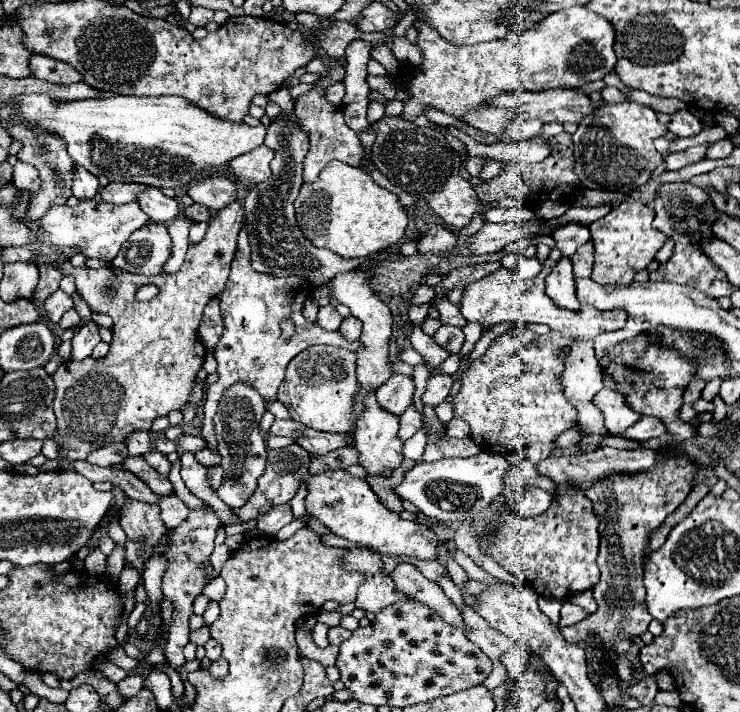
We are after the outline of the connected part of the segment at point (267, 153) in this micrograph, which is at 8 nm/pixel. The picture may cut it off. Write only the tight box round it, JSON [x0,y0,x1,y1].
[229,146,273,188]

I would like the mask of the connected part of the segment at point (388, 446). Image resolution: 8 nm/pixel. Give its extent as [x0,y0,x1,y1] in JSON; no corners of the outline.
[353,392,403,474]

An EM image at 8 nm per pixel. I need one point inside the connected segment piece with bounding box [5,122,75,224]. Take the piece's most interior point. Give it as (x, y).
(47, 153)

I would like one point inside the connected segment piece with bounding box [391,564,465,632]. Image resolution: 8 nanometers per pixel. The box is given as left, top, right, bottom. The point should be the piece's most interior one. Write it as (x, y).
(408, 579)

